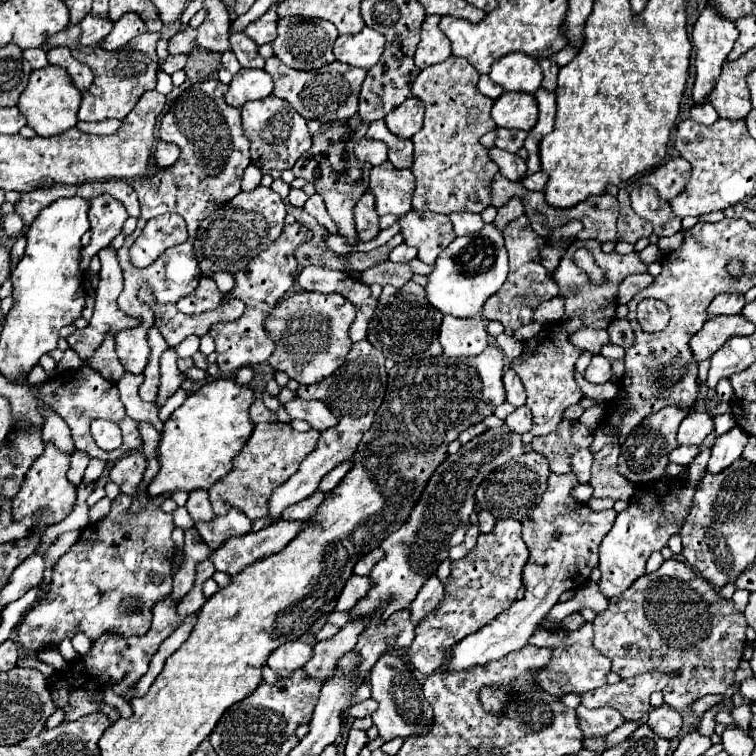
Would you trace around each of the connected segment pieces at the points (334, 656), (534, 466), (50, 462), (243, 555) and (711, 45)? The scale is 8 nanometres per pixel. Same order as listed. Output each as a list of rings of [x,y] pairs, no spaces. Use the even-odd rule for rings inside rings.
[[[348,622],[344,628],[340,628],[336,636],[332,636],[330,640],[318,642],[314,646],[314,656],[302,666],[302,670],[312,678],[326,680],[336,670],[338,660],[356,646],[358,634],[364,628],[366,628],[366,622]]]
[[[524,452],[522,456],[512,458],[508,464],[500,466],[488,478],[482,480],[482,484],[476,490],[478,508],[488,510],[494,518],[510,516],[514,520],[524,520],[528,516],[528,512],[534,508],[534,504],[540,502],[540,498],[546,490],[548,476],[550,476],[548,460],[538,452]]]
[[[46,442],[42,456],[38,456],[34,460],[34,464],[30,466],[30,470],[26,472],[26,476],[20,484],[18,494],[12,498],[12,516],[18,520],[18,518],[24,518],[26,514],[34,514],[34,510],[44,508],[46,514],[38,520],[38,524],[34,526],[34,532],[38,532],[38,528],[44,528],[48,524],[56,524],[56,522],[64,520],[76,502],[76,488],[66,478],[68,466],[70,466],[70,454],[58,450],[52,442]]]
[[[280,518],[278,522],[272,522],[260,532],[248,532],[244,536],[226,540],[222,548],[218,546],[210,552],[210,562],[216,570],[234,576],[250,562],[282,550],[294,538],[294,534],[302,530],[302,526],[304,522],[286,522]]]
[[[708,2],[706,8],[702,10],[700,18],[696,20],[694,30],[692,30],[692,44],[694,44],[694,52],[696,52],[696,56],[694,56],[696,80],[694,80],[694,88],[692,88],[694,102],[702,102],[702,100],[710,94],[710,90],[714,88],[714,80],[718,80],[722,62],[726,60],[728,52],[732,50],[736,38],[738,38],[738,30],[736,30],[734,22],[730,22],[728,18],[724,18],[724,16],[714,8],[714,2]]]

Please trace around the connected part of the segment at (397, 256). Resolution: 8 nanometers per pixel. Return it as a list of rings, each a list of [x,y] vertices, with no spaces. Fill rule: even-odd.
[[[400,244],[396,246],[392,252],[390,252],[390,260],[392,262],[410,262],[412,258],[416,258],[416,250],[406,246],[406,244]]]

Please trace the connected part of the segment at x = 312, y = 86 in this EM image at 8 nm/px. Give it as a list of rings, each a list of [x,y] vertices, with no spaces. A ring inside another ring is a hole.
[[[272,56],[266,60],[264,70],[274,80],[274,96],[290,102],[290,106],[306,120],[318,120],[326,124],[326,122],[346,120],[358,112],[358,94],[366,76],[366,70],[362,68],[332,62],[314,72],[300,72],[284,66],[278,58]]]

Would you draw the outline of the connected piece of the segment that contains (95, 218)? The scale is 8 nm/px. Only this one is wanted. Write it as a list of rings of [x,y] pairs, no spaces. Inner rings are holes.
[[[98,194],[96,198],[90,198],[88,202],[90,202],[88,218],[90,218],[92,240],[82,250],[82,270],[88,270],[92,256],[112,242],[112,238],[122,230],[122,224],[128,218],[126,208],[118,200],[114,200],[110,194]]]

